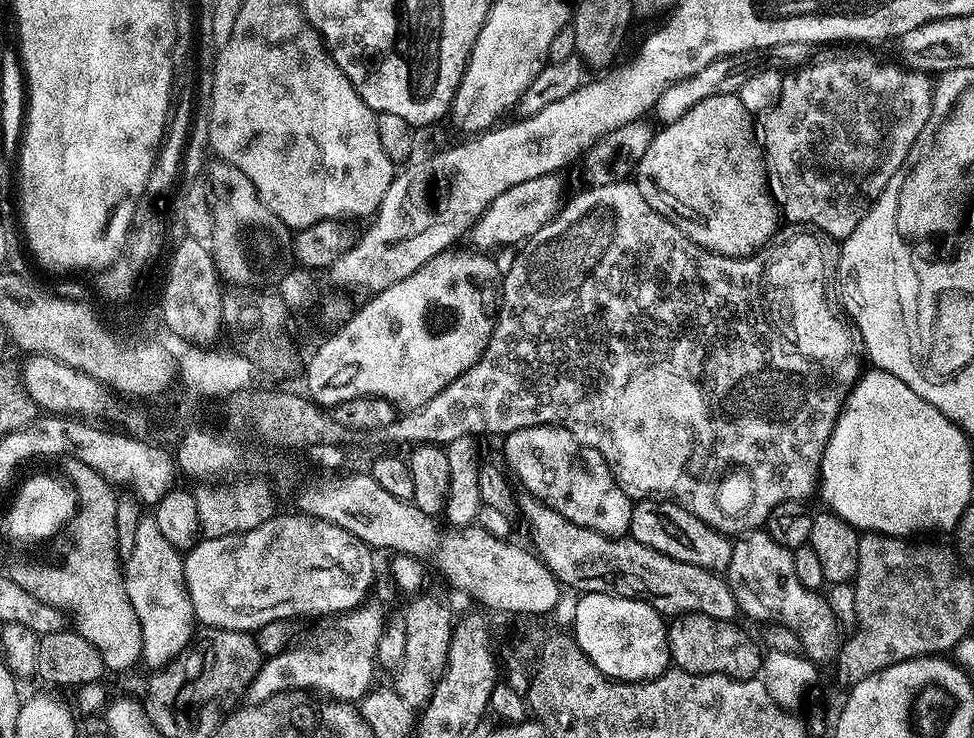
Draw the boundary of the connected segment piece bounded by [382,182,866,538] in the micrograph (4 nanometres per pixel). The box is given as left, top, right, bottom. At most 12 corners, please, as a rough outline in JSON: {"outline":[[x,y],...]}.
{"outline":[[635,183],[519,245],[382,436],[558,424],[732,538],[817,491],[866,358],[817,229]]}

